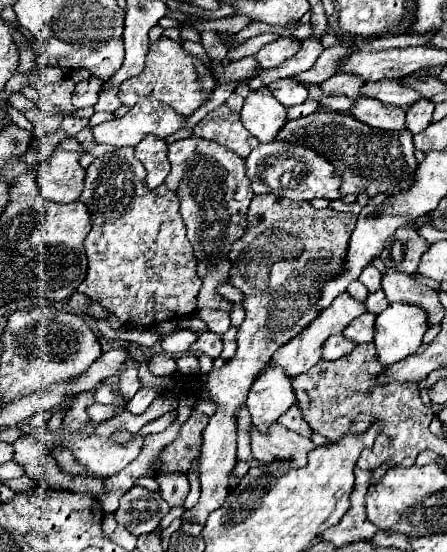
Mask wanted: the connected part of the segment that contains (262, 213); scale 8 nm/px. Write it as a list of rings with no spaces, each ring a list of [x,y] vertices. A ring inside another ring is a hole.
[[[260,194],[252,198],[250,210],[248,210],[248,228],[244,230],[244,236],[236,244],[232,244],[232,252],[230,252],[232,268],[228,270],[228,282],[244,294],[242,308],[246,310],[246,318],[238,326],[238,334],[236,334],[238,348],[236,348],[234,358],[226,362],[220,370],[214,370],[208,374],[206,390],[210,392],[210,398],[218,404],[218,410],[210,418],[204,430],[204,444],[202,444],[202,456],[200,456],[202,496],[200,496],[200,502],[192,510],[182,514],[182,520],[194,520],[198,524],[204,524],[208,514],[224,504],[224,498],[228,494],[228,478],[236,464],[238,408],[246,402],[248,390],[254,384],[258,372],[266,370],[270,356],[282,344],[286,344],[296,334],[300,334],[320,314],[320,308],[316,308],[316,288],[320,288],[320,284],[324,284],[328,276],[336,276],[336,268],[344,264],[344,256],[348,254],[348,240],[350,240],[354,226],[356,226],[354,214],[334,212],[330,208],[316,210],[310,206],[310,202],[294,202],[284,196],[276,196],[276,194]]]

